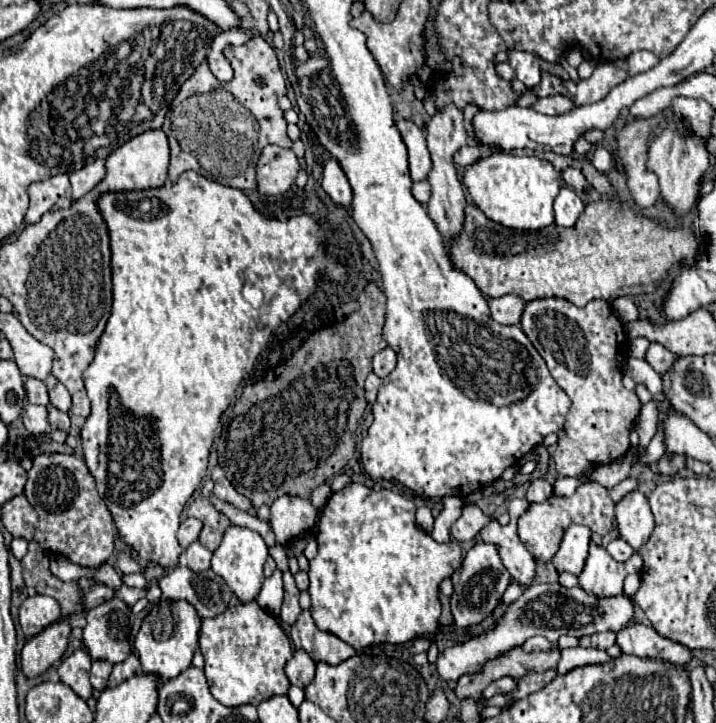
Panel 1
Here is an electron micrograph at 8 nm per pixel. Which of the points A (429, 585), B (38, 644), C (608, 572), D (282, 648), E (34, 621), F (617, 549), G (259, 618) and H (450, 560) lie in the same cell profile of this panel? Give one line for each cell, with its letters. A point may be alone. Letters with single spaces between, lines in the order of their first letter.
A H
B
C
D G
E
F

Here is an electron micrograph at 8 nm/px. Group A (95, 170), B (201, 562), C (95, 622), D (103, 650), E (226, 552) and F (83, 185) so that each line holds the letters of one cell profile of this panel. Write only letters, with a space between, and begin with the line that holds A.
A F
B
C D
E

